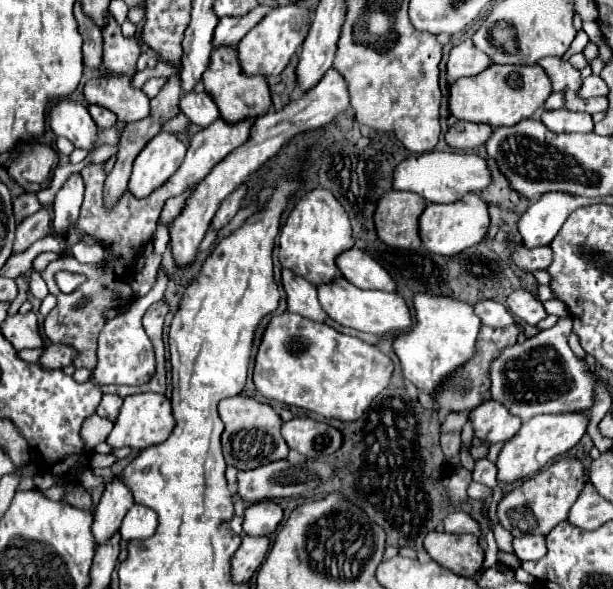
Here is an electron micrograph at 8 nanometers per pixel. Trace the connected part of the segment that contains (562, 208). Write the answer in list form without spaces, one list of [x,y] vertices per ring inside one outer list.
[[[550,191],[540,195],[520,217],[518,231],[522,235],[522,243],[526,247],[550,245],[554,235],[560,231],[564,221],[572,211],[582,205],[596,203],[596,199],[582,199],[576,195],[562,195],[558,191]]]

